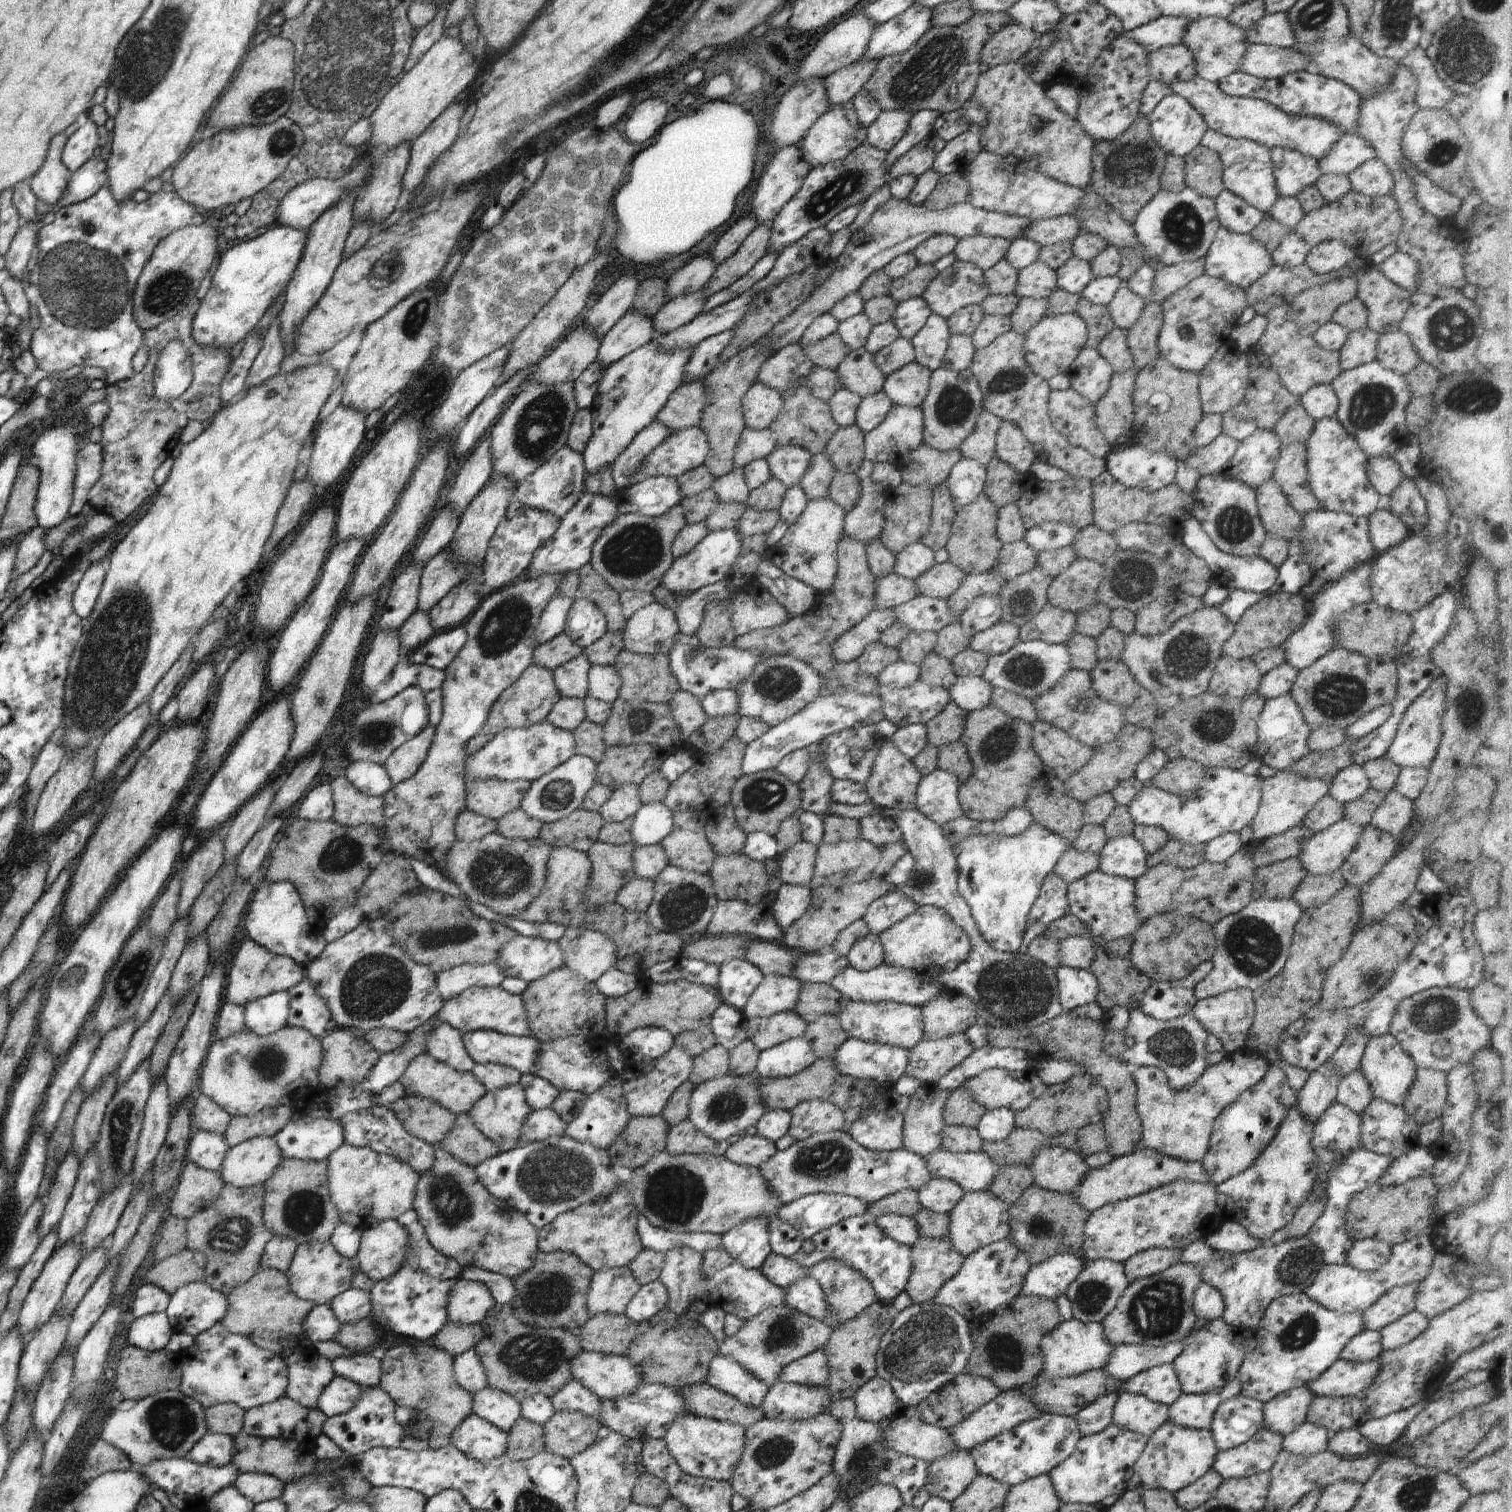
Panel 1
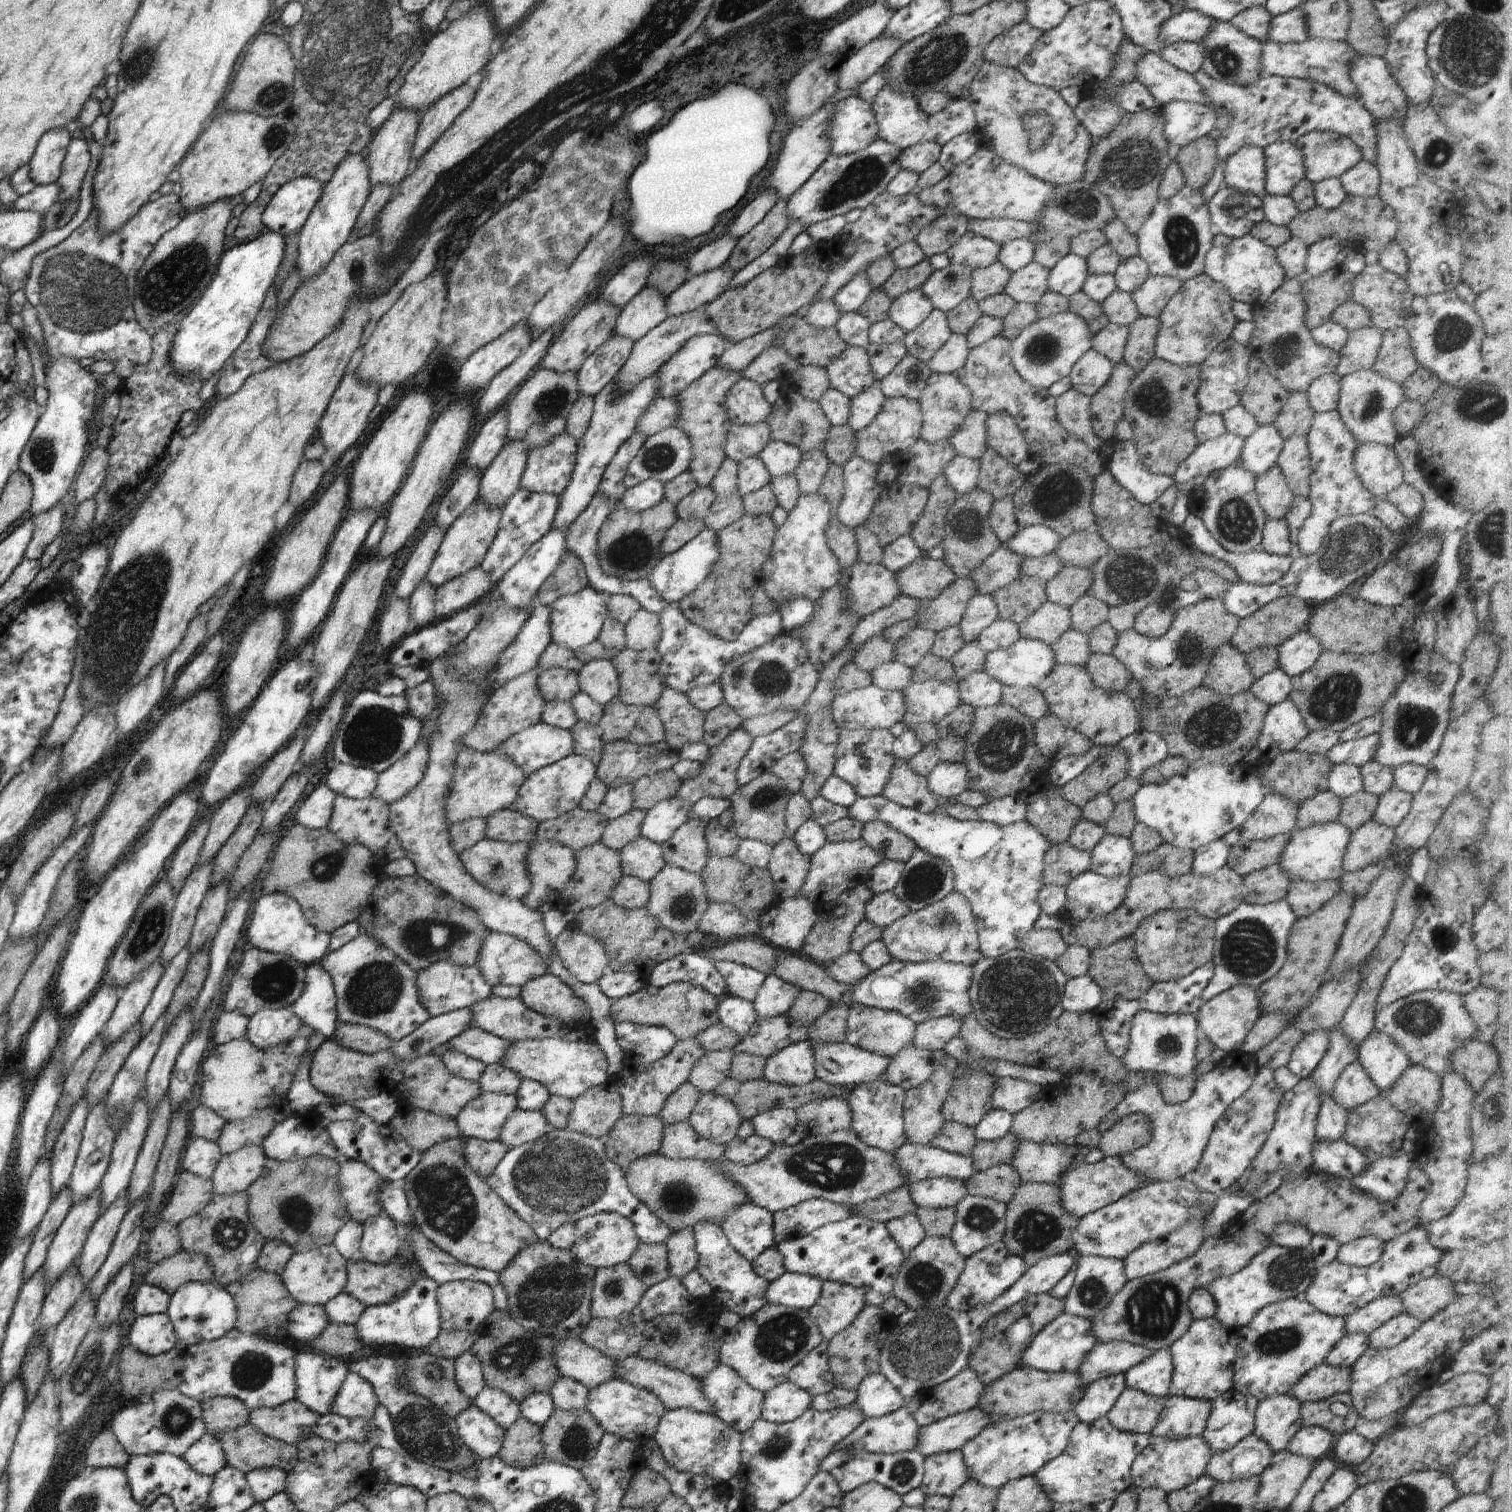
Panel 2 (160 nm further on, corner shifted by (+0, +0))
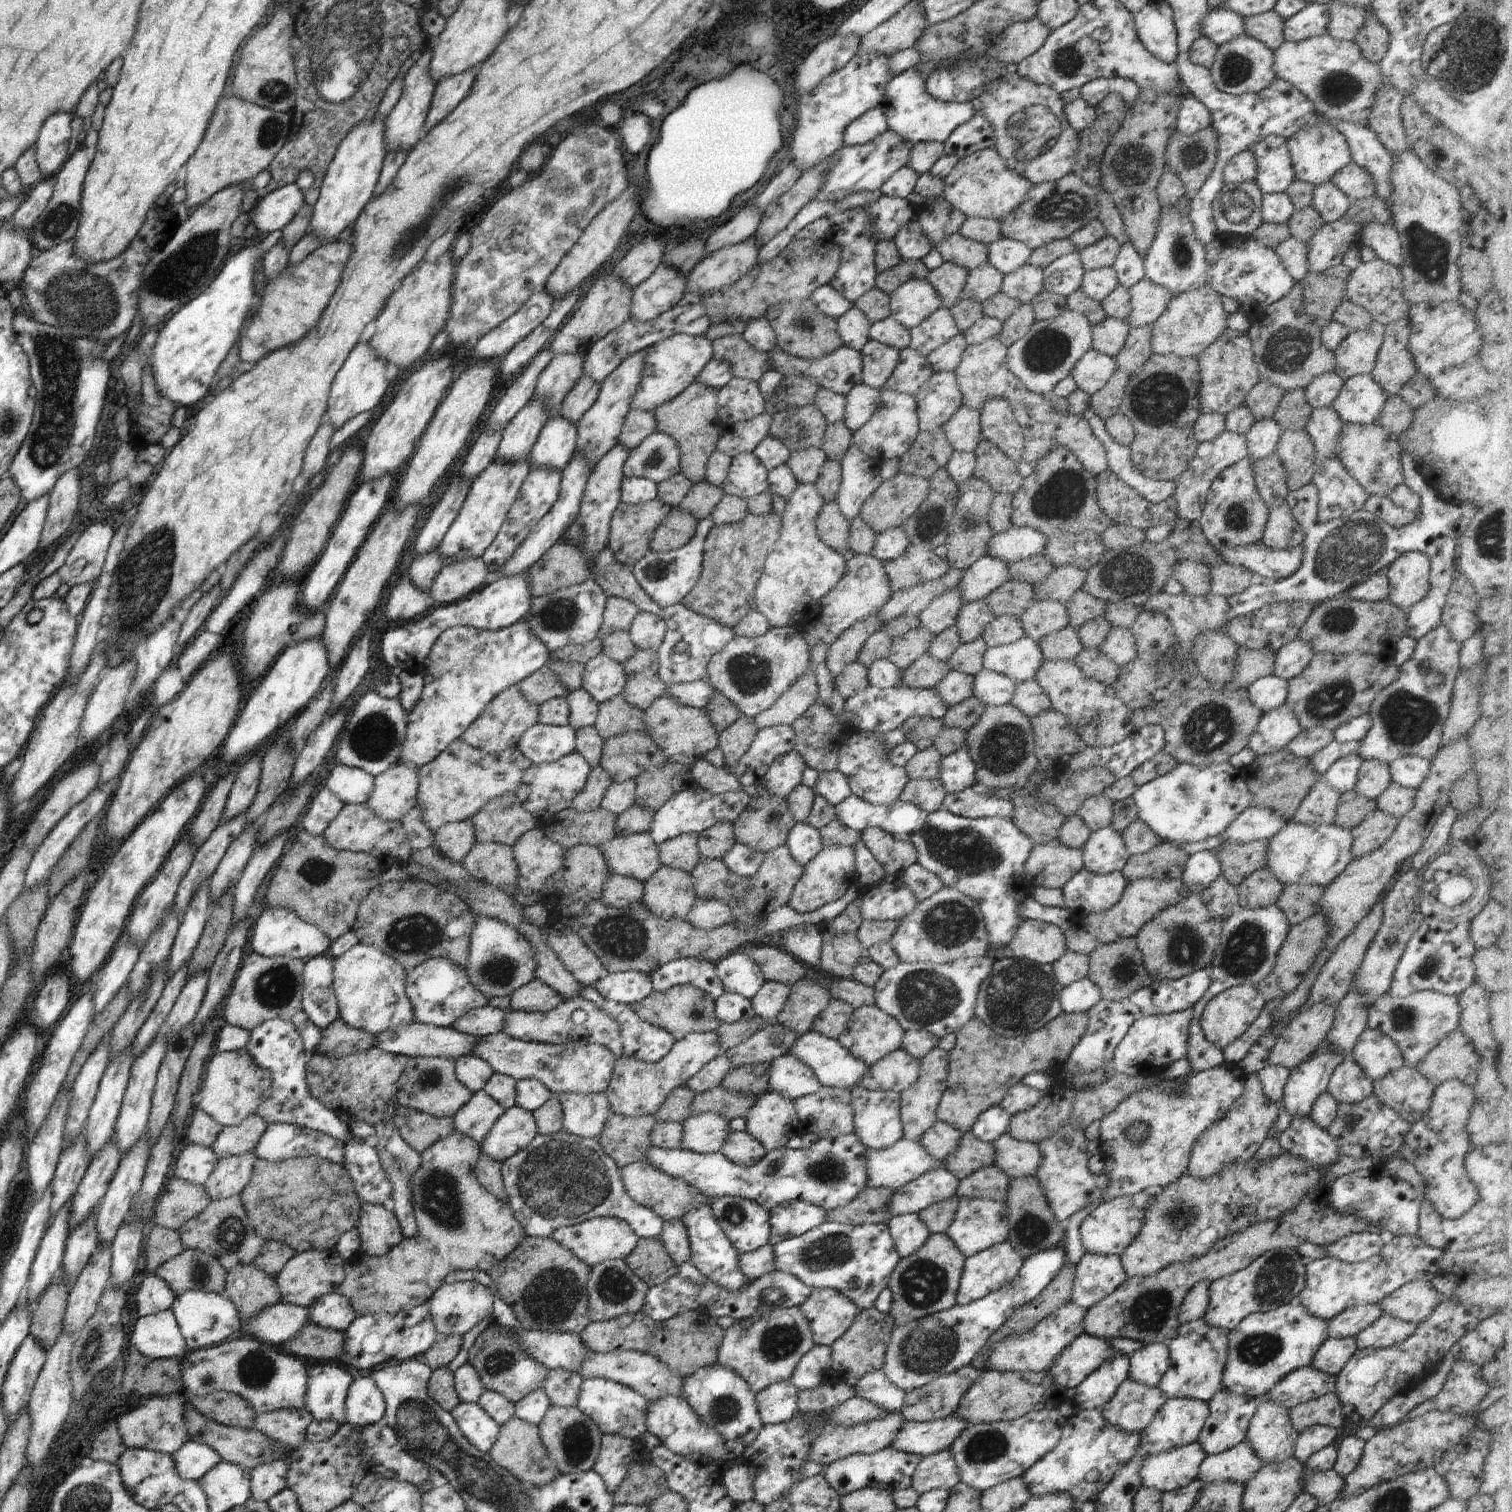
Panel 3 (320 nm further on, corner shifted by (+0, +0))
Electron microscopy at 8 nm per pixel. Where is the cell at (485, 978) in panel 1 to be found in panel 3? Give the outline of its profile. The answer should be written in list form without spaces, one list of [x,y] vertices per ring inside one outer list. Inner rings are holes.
[[[434,957],[407,971],[405,993],[410,999],[418,1023],[450,1027],[469,1010],[488,1005],[489,998],[478,992],[470,982],[465,968],[442,957]]]

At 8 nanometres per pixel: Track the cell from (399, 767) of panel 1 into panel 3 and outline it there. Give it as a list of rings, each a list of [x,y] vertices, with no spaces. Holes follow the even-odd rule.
[[[394,764],[376,775],[372,794],[365,805],[382,820],[400,821],[417,803],[417,770],[409,764]]]

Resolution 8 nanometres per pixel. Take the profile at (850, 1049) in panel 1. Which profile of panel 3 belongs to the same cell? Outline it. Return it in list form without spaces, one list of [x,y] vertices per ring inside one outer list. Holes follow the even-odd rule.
[[[814,1030],[800,1035],[793,1042],[788,1055],[793,1055],[807,1064],[824,1087],[853,1088],[858,1081],[861,1081],[866,1069],[869,1069],[869,1065],[860,1059],[854,1058],[854,1055],[851,1055],[850,1051],[847,1051],[836,1039],[822,1036]]]

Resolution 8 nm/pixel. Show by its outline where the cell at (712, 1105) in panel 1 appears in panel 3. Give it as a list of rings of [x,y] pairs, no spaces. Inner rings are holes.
[[[712,1111],[690,1116],[682,1124],[681,1149],[698,1154],[717,1153],[731,1131],[729,1122]]]

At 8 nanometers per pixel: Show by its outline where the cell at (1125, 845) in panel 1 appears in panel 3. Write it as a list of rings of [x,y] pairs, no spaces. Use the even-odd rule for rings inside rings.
[[[1111,826],[1092,831],[1082,850],[1085,867],[1101,875],[1121,872],[1130,856],[1121,833]]]

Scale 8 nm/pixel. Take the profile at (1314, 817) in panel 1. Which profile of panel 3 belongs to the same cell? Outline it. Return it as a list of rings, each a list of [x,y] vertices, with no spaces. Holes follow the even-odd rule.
[[[1325,780],[1316,781],[1302,799],[1292,820],[1306,824],[1335,824],[1340,795],[1341,793]]]

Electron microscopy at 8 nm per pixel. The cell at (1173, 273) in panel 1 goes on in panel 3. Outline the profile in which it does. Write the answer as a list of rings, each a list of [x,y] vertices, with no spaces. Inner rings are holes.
[[[1144,278],[1129,288],[1130,314],[1123,320],[1130,327],[1143,327],[1156,322],[1172,300],[1171,292]]]

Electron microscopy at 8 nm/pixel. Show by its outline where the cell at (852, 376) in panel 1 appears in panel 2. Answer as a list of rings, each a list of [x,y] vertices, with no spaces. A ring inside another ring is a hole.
[[[846,347],[825,369],[831,388],[848,398],[876,384],[867,350],[862,347]]]

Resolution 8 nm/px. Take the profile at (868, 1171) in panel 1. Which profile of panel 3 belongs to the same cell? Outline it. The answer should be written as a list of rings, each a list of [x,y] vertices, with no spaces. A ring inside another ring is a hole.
[[[854,1134],[820,1139],[807,1149],[787,1147],[768,1151],[754,1166],[744,1167],[728,1160],[720,1151],[698,1154],[680,1149],[652,1147],[645,1160],[674,1178],[685,1180],[710,1199],[733,1196],[753,1200],[768,1210],[794,1201],[806,1201],[825,1211],[835,1209],[857,1197],[867,1186],[866,1147]]]

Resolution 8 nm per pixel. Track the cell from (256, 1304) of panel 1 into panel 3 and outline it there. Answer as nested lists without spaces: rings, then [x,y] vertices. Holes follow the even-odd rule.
[[[253,1264],[227,1273],[225,1296],[234,1303],[242,1323],[253,1317],[253,1314],[259,1310],[281,1300],[275,1278],[262,1272]]]

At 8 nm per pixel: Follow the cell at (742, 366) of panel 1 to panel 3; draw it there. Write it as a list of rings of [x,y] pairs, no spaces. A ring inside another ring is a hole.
[[[694,382],[676,398],[653,410],[656,419],[655,432],[670,435],[678,443],[681,472],[693,482],[705,479],[708,459],[717,448],[715,444],[719,439],[718,432],[725,429],[717,413],[717,391],[705,384]]]

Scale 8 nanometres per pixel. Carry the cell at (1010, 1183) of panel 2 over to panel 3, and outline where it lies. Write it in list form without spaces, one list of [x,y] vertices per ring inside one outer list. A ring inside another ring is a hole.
[[[996,1164],[981,1168],[965,1176],[956,1189],[958,1197],[1007,1200],[1009,1176]]]

